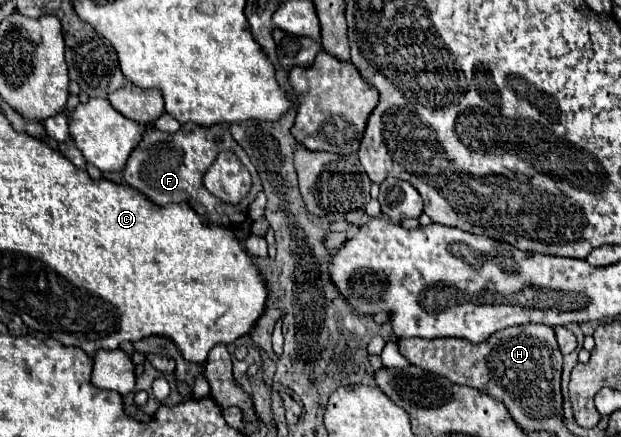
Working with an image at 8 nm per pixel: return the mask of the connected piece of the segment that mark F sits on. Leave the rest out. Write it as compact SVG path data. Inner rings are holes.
M148 124L144 134L142 134L142 140L136 144L132 154L128 156L128 162L122 170L124 180L132 188L136 188L144 196L148 196L152 202L156 202L158 206L166 206L170 202L190 202L190 206L198 214L208 216L212 222L220 222L224 226L238 228L248 218L248 206L256 198L256 194L262 190L262 182L260 182L260 176L258 176L256 168L252 166L248 154L238 146L238 142L232 140L232 146L228 146L228 134L226 132L228 130L224 126L196 128L196 124L182 124L178 132L168 134L168 132L162 132L156 126ZM228 148L232 148L232 152L244 162L244 166L252 174L252 188L240 204L226 204L226 202L218 200L202 184L202 178L204 178L206 170L212 166L212 162L216 160L216 156L222 150L228 150Z

